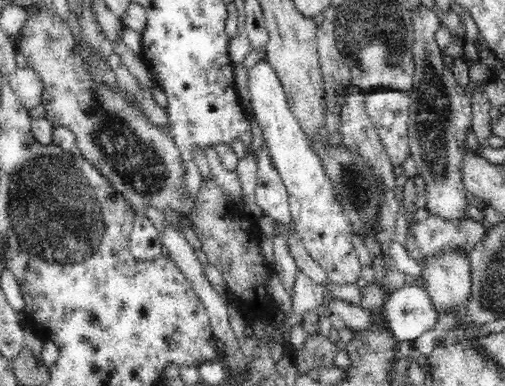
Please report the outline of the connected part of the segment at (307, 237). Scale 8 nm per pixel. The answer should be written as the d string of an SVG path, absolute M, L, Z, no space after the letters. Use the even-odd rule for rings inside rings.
M260 62L248 72L248 94L252 114L262 128L272 165L281 175L289 195L293 226L293 230L289 231L291 237L326 272L330 283L356 284L362 263L352 244L347 214L343 213L340 202L331 193L331 183L323 173L322 163L319 163L319 157L312 152L307 137L292 116L277 71L268 62Z

